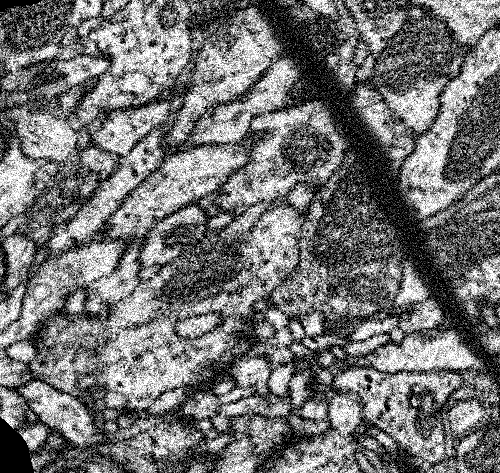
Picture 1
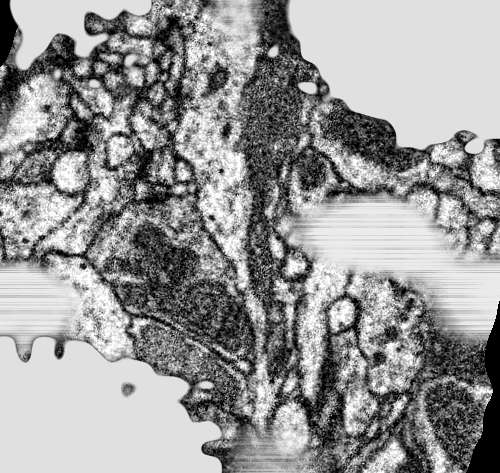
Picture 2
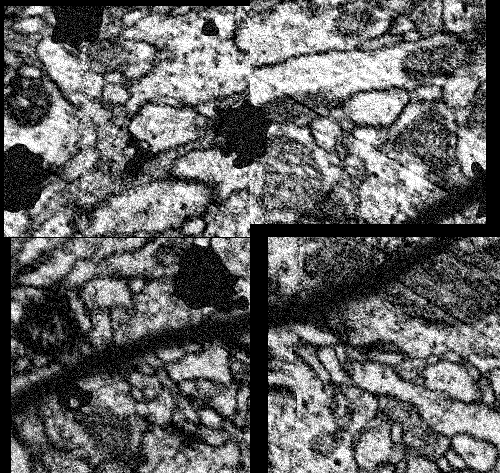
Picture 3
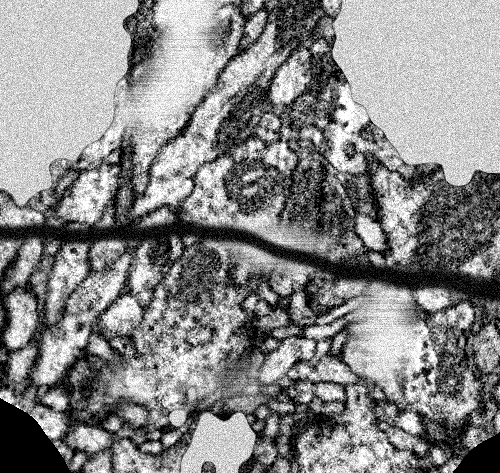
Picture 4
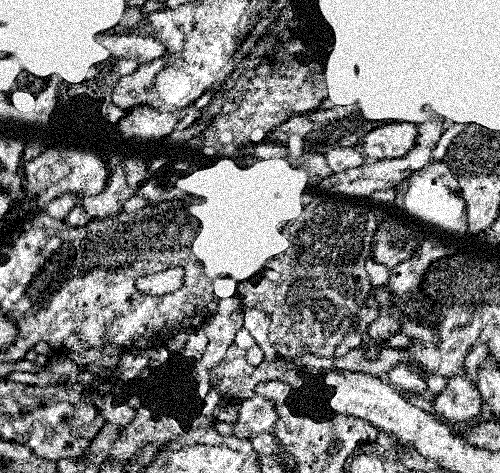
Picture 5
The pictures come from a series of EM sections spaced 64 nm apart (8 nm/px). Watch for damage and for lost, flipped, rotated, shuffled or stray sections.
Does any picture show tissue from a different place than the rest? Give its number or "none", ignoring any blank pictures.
none

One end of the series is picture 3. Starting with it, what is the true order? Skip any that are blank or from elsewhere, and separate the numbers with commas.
3, 4, 1, 5, 2

